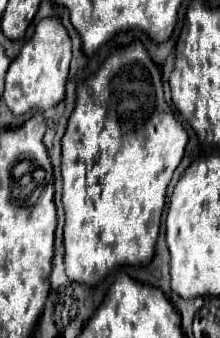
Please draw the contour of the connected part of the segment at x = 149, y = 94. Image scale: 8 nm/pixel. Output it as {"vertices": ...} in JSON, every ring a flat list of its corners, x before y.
{"vertices":[[132,41,130,45,122,47,122,51,112,53,100,67,100,71,84,81,82,85,78,85,76,89,76,105,74,111,68,119,66,125,66,133,62,137,62,203,64,203,64,211,66,211,66,225,64,225,64,263,66,263,66,275,76,281,76,283,84,283,84,285,98,285,112,269,120,267,120,265,146,265,150,263,152,255,154,255,154,247,156,247,156,239,158,239,158,231,160,231,160,215,166,203,166,189,168,183,172,179,174,169,180,165,182,155,184,155,184,147,186,147,188,135,184,131,184,127,174,119,172,111,168,109,166,101,164,101,164,93,162,93,162,77,160,77,160,69,154,65,154,61,150,59,148,51,144,49,144,45,140,41]]}

